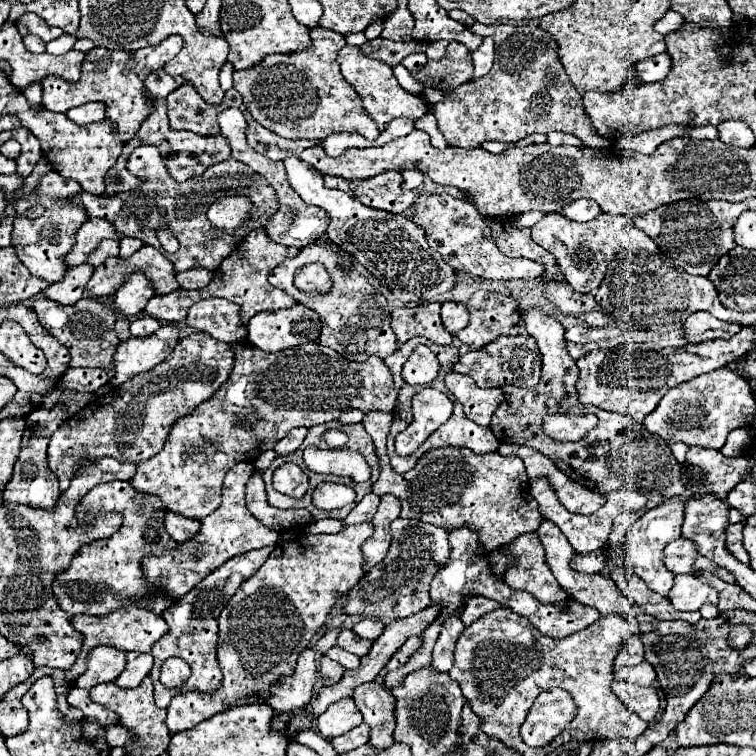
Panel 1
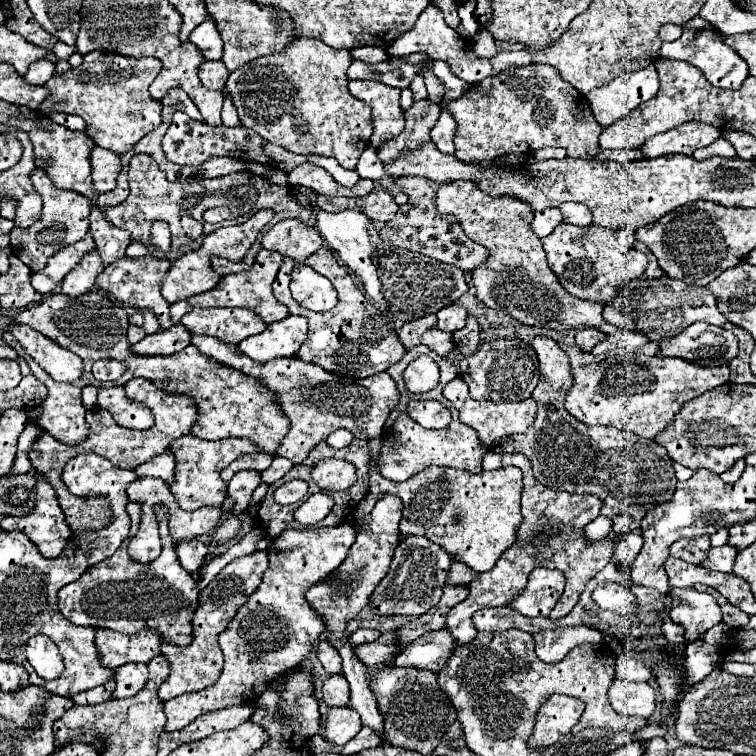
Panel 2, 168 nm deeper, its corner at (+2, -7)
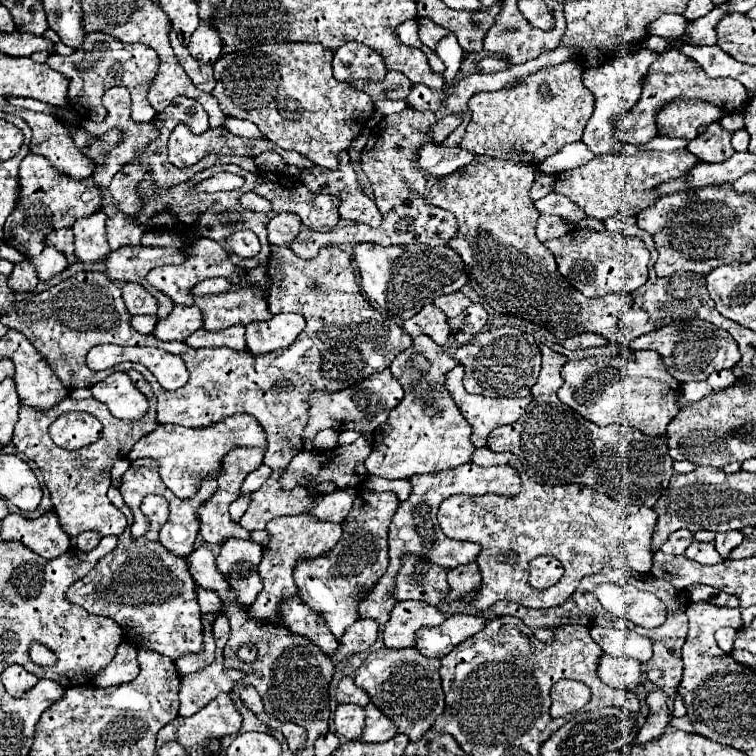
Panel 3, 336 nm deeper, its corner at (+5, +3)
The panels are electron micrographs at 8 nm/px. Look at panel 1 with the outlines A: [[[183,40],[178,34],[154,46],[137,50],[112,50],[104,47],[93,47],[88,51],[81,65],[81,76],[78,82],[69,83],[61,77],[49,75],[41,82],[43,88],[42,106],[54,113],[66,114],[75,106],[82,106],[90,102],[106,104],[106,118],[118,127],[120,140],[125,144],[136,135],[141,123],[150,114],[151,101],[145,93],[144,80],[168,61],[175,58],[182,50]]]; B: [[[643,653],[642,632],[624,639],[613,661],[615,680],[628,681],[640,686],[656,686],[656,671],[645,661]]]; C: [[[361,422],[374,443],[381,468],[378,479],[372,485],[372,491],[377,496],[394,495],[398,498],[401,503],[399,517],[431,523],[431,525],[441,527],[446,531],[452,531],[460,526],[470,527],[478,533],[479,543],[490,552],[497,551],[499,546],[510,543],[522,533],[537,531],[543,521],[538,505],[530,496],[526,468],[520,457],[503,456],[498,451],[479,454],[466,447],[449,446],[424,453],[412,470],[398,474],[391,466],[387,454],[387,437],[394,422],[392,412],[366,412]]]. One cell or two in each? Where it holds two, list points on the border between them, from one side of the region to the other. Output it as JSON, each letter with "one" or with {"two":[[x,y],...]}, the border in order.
{"A":"one","B":{"two":[[643,660],[636,664],[622,667],[615,673]]},"C":"one"}

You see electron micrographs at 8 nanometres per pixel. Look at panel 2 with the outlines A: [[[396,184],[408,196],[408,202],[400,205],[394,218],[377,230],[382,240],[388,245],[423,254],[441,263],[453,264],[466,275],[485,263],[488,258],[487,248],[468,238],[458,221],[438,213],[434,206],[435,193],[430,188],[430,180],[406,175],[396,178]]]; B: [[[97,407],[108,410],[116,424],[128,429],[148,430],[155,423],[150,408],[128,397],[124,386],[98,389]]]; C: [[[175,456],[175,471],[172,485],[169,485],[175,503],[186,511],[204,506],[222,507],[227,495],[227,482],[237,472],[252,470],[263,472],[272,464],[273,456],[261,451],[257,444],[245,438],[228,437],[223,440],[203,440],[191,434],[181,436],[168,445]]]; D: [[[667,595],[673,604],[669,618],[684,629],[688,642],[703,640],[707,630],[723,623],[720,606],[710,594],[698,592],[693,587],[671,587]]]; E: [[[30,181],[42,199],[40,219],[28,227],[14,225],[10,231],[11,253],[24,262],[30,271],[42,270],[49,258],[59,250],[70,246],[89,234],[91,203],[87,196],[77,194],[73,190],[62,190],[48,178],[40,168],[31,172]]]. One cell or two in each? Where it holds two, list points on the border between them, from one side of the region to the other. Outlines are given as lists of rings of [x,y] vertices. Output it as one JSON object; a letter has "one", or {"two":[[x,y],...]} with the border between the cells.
{"A":"one","B":"one","C":{"two":[[260,451],[243,453],[236,457],[220,473],[220,477],[226,483]]},"D":"one","E":"one"}

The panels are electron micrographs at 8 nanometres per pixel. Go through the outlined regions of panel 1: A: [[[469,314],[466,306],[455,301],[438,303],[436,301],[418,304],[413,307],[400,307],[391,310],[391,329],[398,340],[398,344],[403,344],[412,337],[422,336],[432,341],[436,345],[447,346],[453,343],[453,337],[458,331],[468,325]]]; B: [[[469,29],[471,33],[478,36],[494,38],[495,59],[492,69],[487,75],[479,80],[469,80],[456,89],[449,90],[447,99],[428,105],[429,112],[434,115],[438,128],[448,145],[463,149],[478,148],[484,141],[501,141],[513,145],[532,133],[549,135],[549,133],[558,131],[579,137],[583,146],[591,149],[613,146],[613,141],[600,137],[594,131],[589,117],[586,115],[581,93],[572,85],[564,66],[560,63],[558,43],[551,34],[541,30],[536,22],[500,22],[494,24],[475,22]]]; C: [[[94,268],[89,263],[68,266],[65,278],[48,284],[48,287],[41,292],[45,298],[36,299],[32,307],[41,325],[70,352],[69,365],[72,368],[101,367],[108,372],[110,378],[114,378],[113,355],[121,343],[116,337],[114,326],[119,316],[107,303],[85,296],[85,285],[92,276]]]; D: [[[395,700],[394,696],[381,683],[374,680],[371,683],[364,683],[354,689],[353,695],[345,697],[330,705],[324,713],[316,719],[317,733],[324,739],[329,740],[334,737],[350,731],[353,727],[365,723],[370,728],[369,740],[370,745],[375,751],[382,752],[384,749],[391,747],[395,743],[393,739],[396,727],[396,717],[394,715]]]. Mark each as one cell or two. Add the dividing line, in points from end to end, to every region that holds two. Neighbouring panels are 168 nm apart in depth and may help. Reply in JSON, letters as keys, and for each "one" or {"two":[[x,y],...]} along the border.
{"A":{"two":[[441,304],[441,323],[453,336]]},"B":"one","C":{"two":[[85,296],[73,304],[66,305],[44,298]]},"D":{"two":[[352,696],[357,709],[363,721]]}}

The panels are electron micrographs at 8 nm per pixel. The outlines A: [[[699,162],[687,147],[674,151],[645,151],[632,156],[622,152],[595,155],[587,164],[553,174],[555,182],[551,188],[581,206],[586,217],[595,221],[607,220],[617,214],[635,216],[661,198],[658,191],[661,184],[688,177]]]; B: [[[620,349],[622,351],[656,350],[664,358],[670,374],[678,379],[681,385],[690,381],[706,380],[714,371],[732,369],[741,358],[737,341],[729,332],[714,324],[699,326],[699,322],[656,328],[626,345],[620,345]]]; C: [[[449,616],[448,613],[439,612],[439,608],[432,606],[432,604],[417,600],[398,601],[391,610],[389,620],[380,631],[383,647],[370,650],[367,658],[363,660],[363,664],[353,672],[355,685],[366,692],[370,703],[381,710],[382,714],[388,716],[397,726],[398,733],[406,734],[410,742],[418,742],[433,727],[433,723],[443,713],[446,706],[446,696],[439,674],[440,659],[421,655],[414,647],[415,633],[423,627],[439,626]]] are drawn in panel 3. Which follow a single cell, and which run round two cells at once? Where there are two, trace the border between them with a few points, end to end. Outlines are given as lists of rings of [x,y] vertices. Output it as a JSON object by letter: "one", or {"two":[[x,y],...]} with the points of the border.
{"A":"one","B":"one","C":{"two":[[383,647],[398,648],[413,647]]}}

